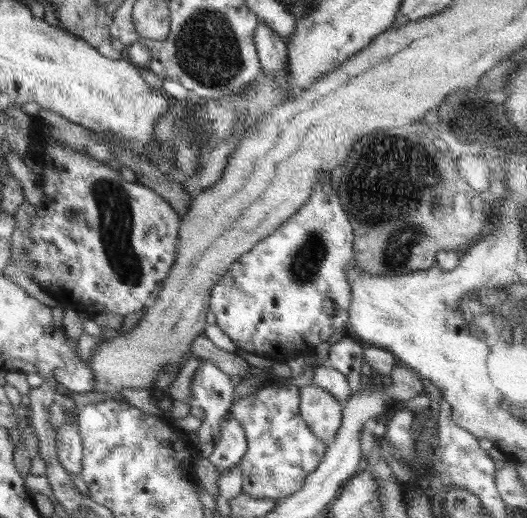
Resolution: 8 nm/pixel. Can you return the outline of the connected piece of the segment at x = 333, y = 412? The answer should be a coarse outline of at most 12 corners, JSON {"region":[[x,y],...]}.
{"region":[[312,383],[300,388],[303,421],[329,446],[344,405]]}

